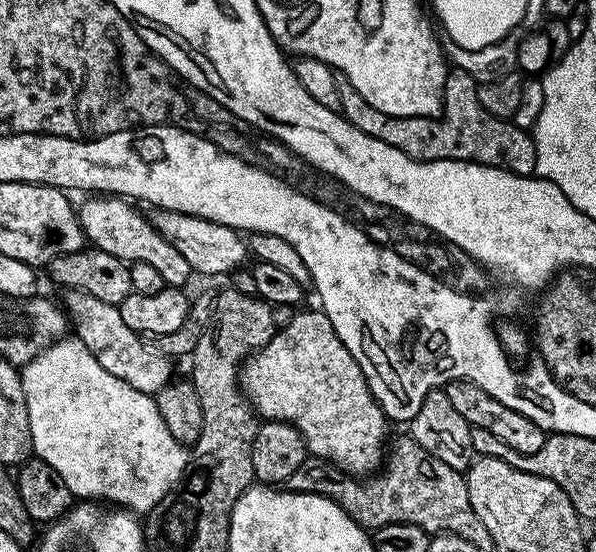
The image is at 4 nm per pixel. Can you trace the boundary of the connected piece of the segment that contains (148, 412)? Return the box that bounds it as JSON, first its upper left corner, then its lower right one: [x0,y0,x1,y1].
[21,336,189,516]

